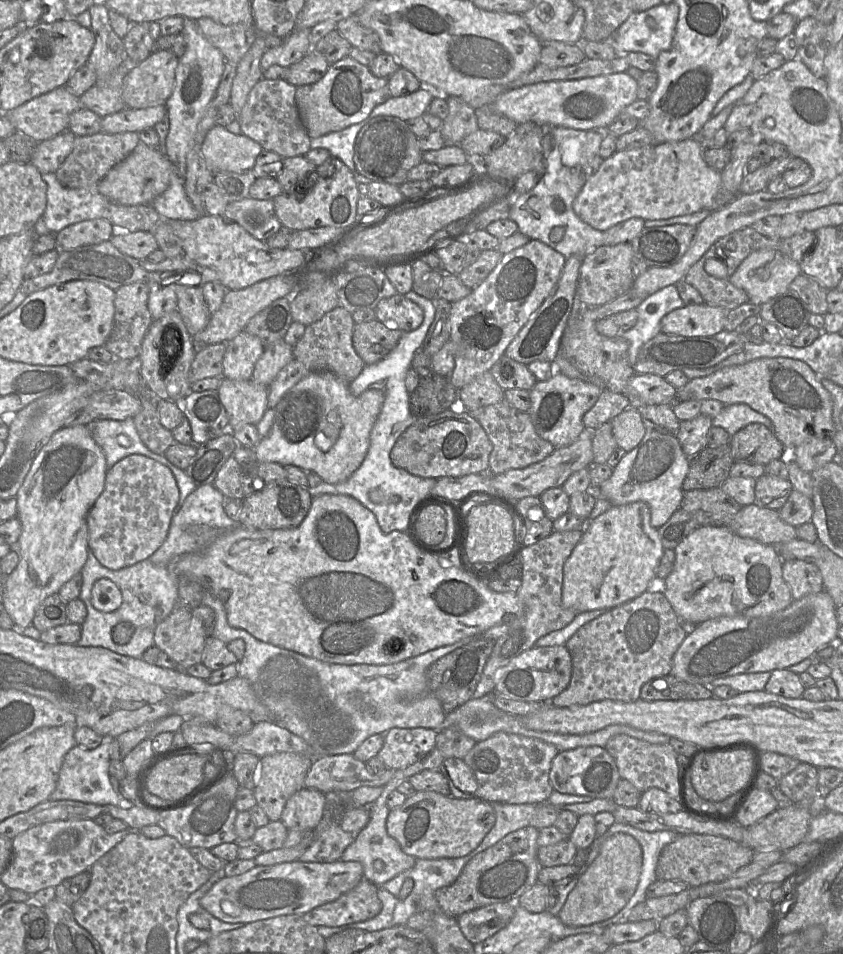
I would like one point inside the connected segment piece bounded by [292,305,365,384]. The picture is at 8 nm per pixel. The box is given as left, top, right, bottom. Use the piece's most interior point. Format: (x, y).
(326, 345)

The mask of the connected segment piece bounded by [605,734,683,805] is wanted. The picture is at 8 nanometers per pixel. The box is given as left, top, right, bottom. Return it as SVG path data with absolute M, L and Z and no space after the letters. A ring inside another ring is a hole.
M617 734L608 740L605 749L615 760L620 777L630 781L641 793L656 787L678 800L680 805L683 774L678 766L678 754L670 743L652 744L626 734Z

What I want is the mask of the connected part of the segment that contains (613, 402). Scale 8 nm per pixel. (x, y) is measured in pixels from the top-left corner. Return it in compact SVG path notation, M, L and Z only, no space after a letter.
M603 389L593 407L583 416L583 425L587 432L593 432L602 424L610 422L614 417L632 406L628 396Z

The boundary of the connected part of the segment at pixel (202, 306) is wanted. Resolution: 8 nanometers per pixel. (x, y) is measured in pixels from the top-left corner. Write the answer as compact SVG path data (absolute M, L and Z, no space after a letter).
M179 284L168 286L172 287L177 296L177 310L186 325L188 333L193 337L207 326L210 318L202 289L199 286Z

